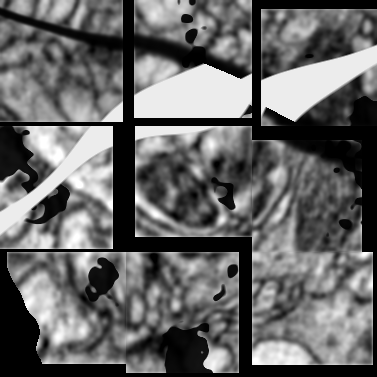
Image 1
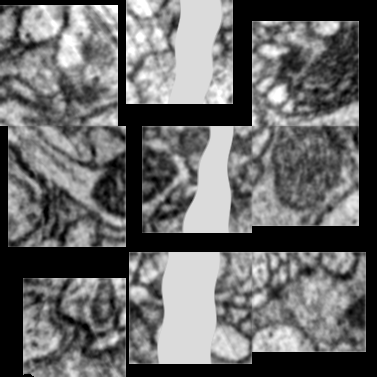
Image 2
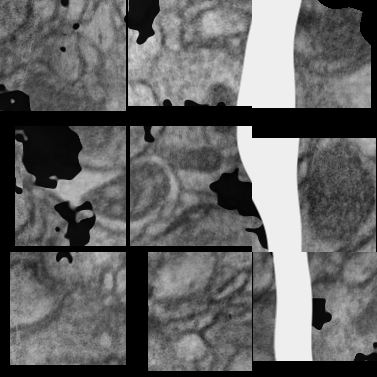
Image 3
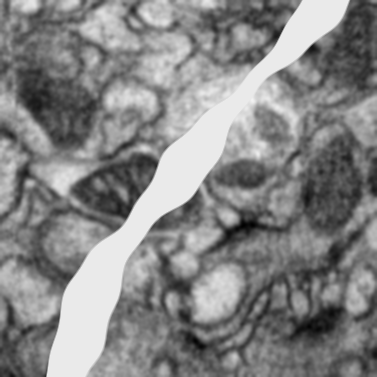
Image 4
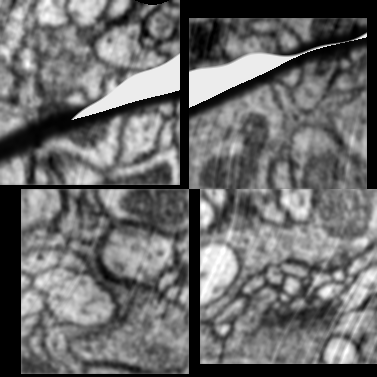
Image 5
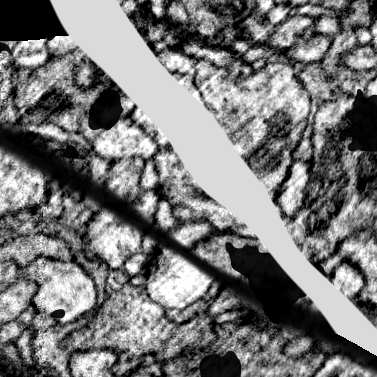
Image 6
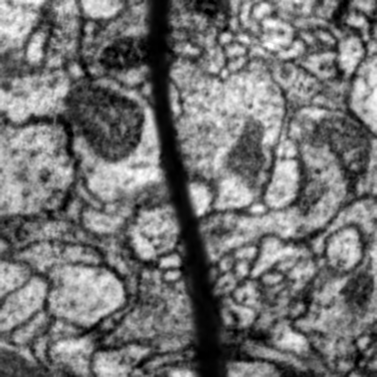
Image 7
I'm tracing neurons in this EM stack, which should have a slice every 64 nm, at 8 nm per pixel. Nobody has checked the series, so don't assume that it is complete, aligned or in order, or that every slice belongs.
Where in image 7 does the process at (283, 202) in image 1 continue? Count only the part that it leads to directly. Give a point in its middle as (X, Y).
(285, 149)

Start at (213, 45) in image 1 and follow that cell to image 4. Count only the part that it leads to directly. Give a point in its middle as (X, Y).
(246, 36)

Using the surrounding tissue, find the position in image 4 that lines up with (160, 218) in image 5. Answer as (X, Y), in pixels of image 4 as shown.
(122, 206)

